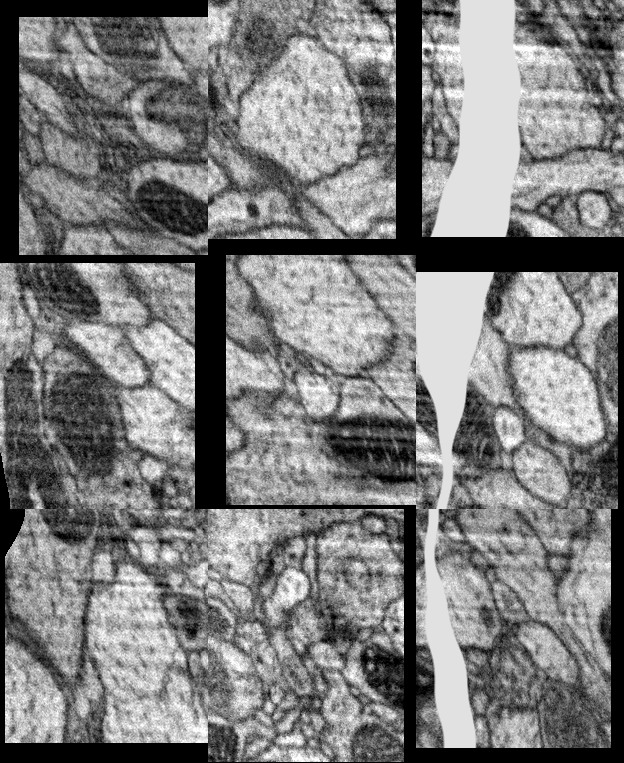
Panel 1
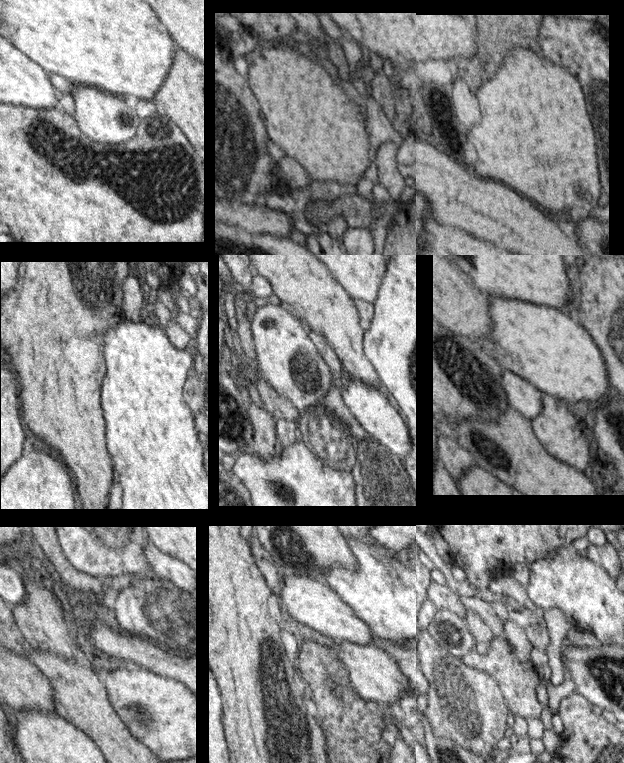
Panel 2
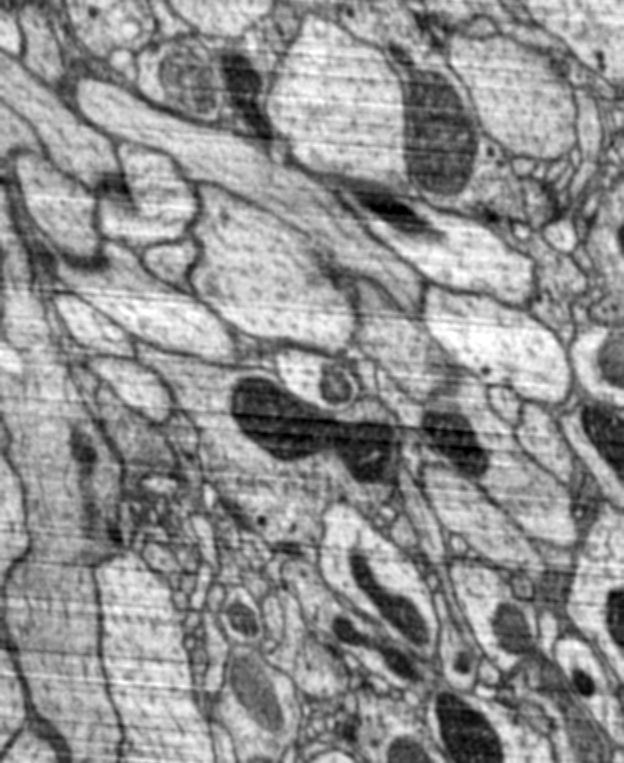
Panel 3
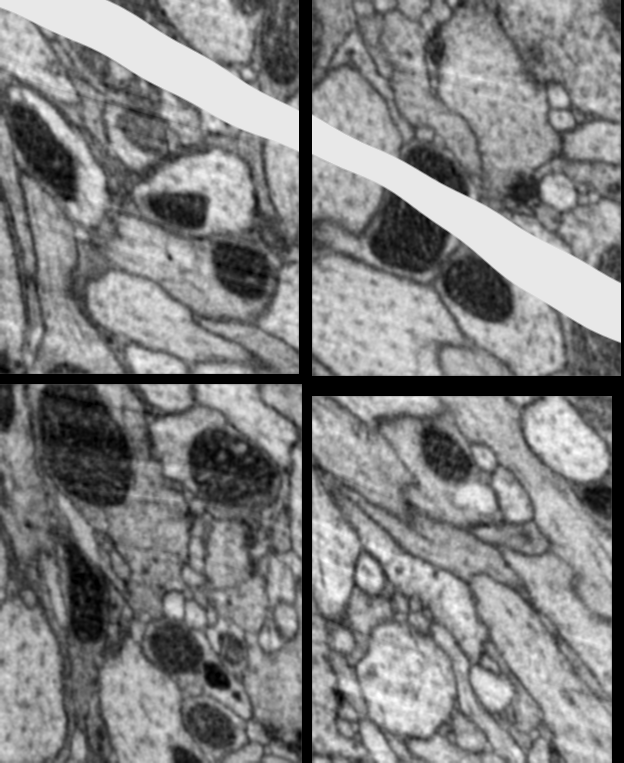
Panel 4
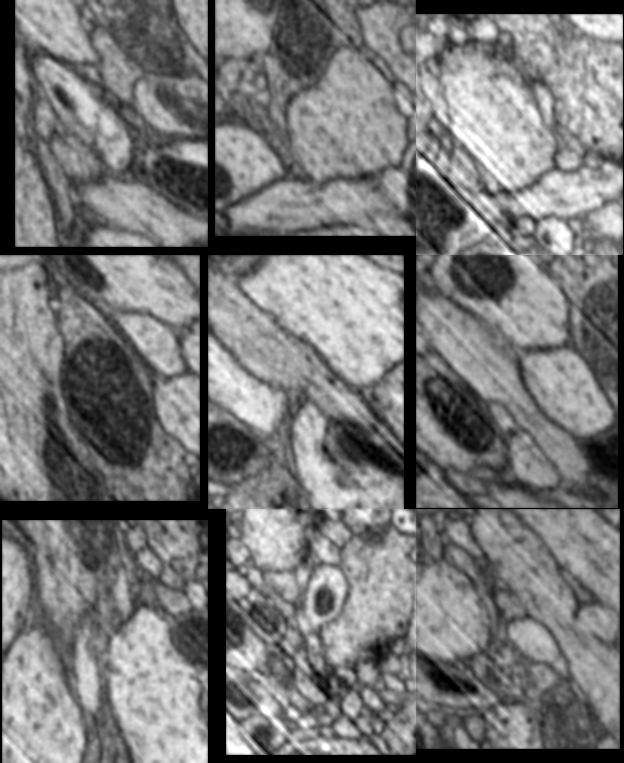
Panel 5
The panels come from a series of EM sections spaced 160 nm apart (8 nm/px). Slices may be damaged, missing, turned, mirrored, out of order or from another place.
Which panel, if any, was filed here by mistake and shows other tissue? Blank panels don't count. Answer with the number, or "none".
none

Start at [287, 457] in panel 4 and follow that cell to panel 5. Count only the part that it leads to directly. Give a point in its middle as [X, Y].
[261, 405]

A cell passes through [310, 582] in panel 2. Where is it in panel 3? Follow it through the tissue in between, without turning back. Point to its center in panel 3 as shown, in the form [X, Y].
[91, 329]

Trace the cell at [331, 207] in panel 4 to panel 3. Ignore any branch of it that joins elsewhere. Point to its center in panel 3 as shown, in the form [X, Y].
[340, 103]

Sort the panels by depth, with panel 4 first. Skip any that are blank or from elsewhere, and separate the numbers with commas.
4, 5, 1, 2, 3

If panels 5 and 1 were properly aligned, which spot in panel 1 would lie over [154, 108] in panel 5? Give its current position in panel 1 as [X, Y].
[144, 131]

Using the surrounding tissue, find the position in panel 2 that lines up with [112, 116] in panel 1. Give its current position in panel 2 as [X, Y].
[95, 626]

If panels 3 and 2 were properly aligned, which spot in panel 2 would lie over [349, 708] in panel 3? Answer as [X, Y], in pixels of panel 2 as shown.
[557, 724]

